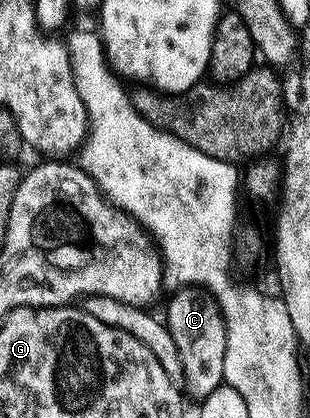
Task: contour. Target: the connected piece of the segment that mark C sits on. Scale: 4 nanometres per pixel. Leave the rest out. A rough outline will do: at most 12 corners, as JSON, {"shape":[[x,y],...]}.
{"shape":[[184,286],[166,325],[189,399],[225,385],[226,324],[214,296]]}

